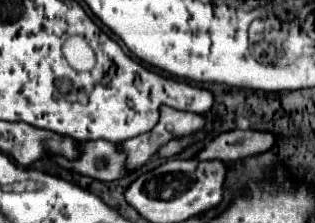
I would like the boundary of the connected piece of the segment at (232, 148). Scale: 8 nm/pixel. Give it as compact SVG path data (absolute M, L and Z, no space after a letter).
M231 130L219 134L203 152L199 152L199 160L239 160L247 156L257 156L271 150L277 142L273 132L261 130Z

